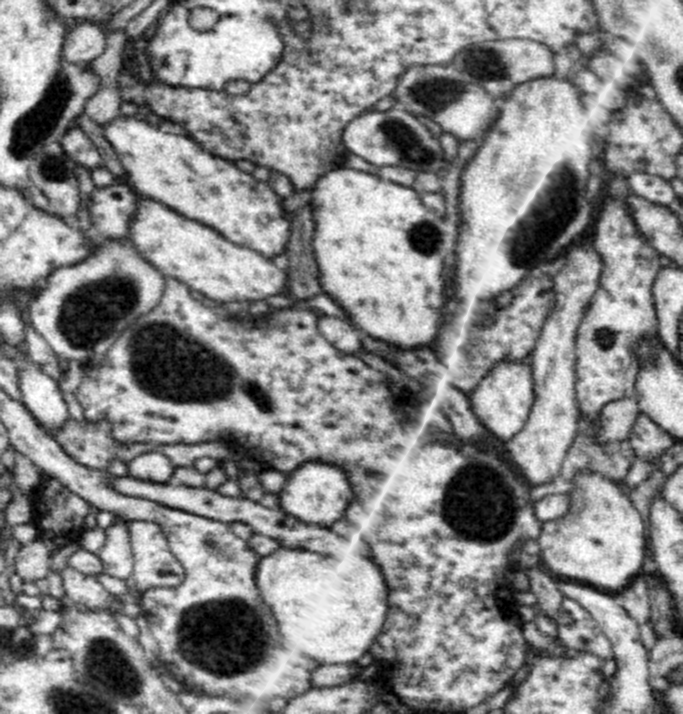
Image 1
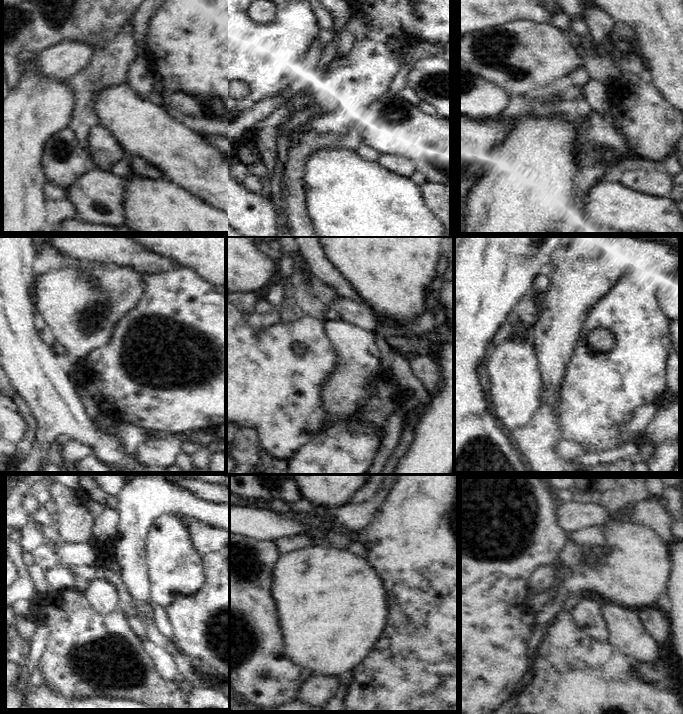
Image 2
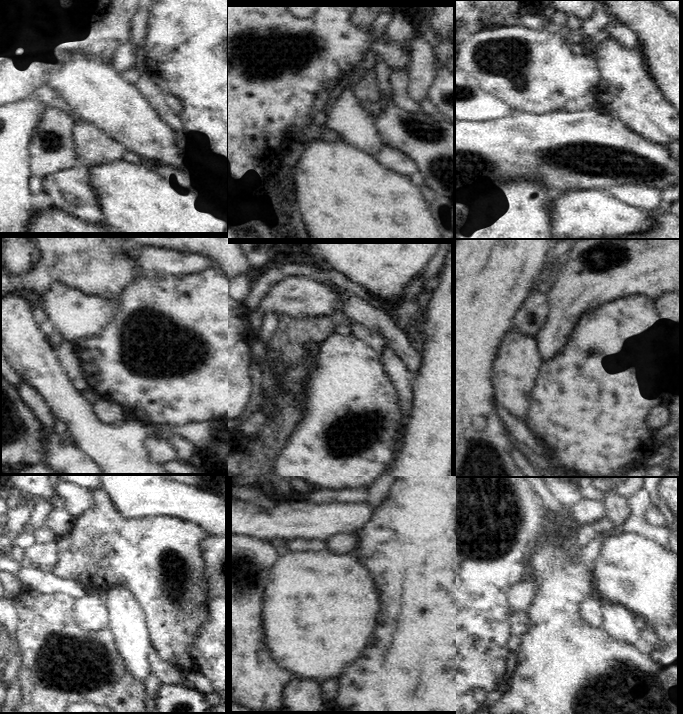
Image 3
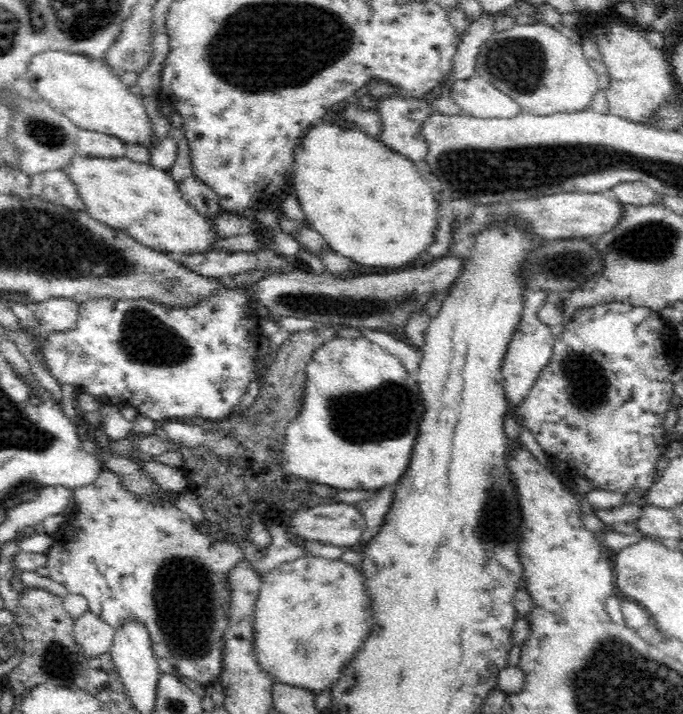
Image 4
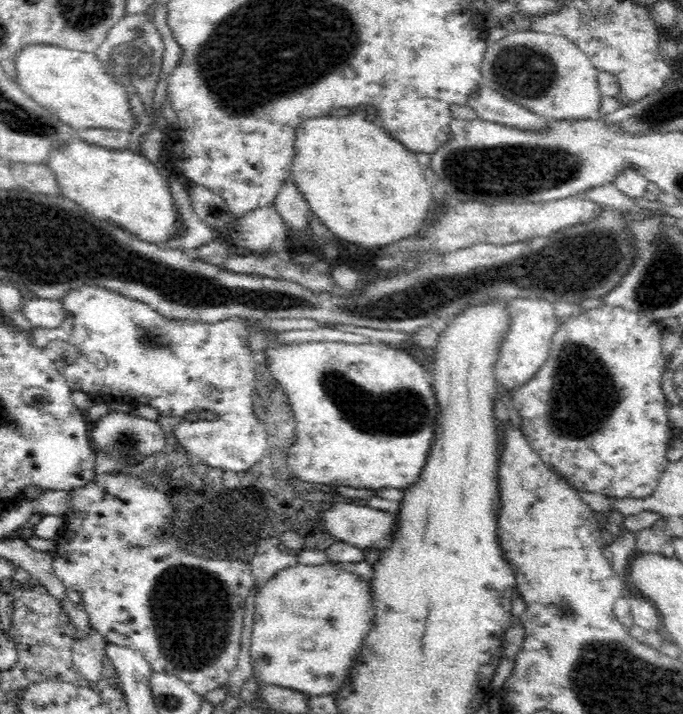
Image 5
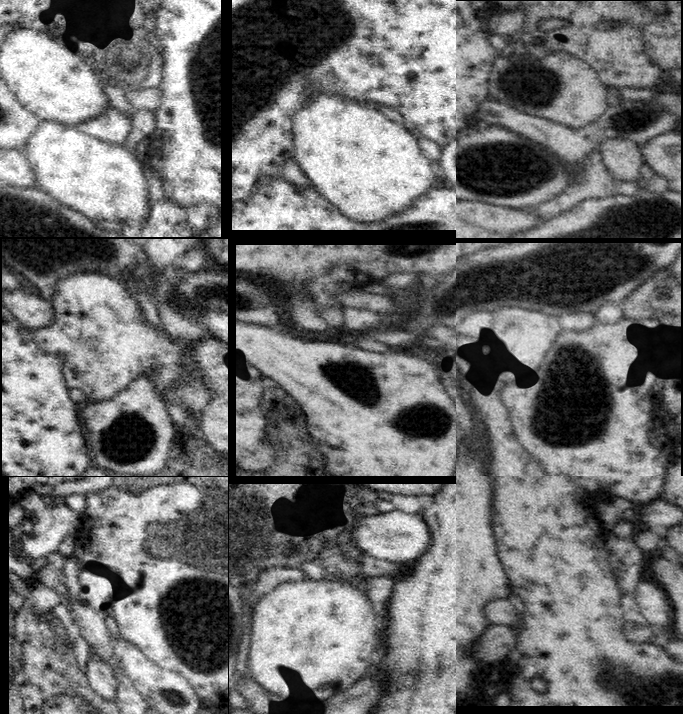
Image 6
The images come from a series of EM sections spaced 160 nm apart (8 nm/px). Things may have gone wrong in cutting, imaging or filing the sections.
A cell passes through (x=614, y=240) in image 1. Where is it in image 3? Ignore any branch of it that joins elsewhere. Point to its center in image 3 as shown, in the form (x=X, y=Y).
(x=591, y=403)

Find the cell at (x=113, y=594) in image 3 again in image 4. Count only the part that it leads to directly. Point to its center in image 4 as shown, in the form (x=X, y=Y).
(x=132, y=652)

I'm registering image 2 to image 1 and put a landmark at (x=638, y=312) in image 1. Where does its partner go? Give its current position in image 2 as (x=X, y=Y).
(x=635, y=314)

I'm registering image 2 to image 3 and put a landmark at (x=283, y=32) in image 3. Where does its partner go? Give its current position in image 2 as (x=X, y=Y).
(x=275, y=19)

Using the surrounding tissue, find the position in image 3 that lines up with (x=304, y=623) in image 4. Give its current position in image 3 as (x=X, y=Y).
(x=307, y=619)

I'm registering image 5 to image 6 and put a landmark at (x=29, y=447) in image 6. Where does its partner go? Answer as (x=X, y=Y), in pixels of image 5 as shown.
(x=27, y=447)

